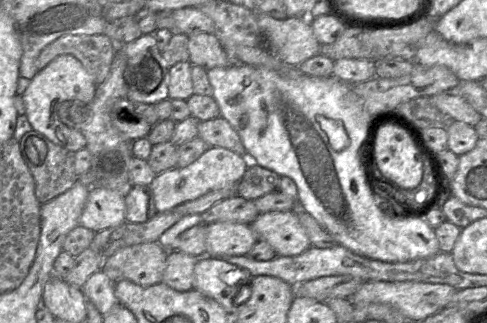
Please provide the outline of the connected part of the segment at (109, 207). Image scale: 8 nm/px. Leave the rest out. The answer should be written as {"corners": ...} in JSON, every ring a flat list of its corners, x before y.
{"corners":[[103,187,91,188,79,225,100,232,126,222,125,197,118,191]]}

